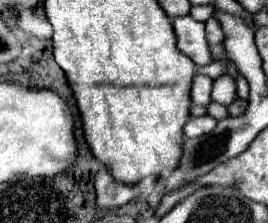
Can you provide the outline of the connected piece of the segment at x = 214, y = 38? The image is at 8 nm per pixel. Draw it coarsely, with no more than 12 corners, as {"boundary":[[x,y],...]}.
{"boundary":[[211,16],[207,22],[207,40],[213,58],[227,60],[221,24]]}

